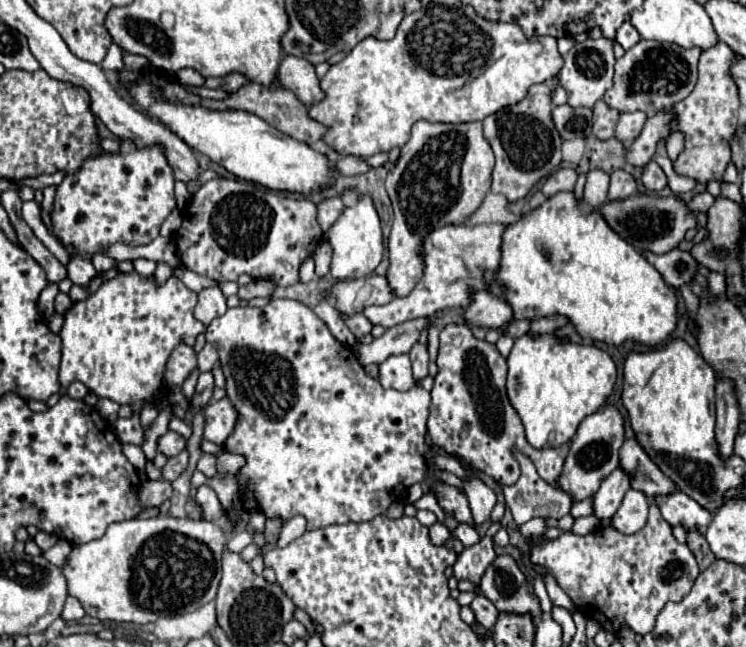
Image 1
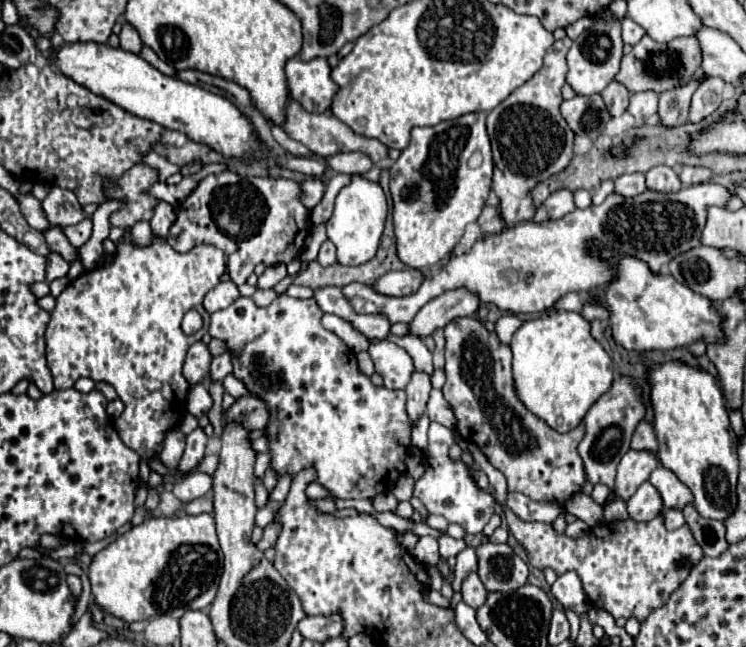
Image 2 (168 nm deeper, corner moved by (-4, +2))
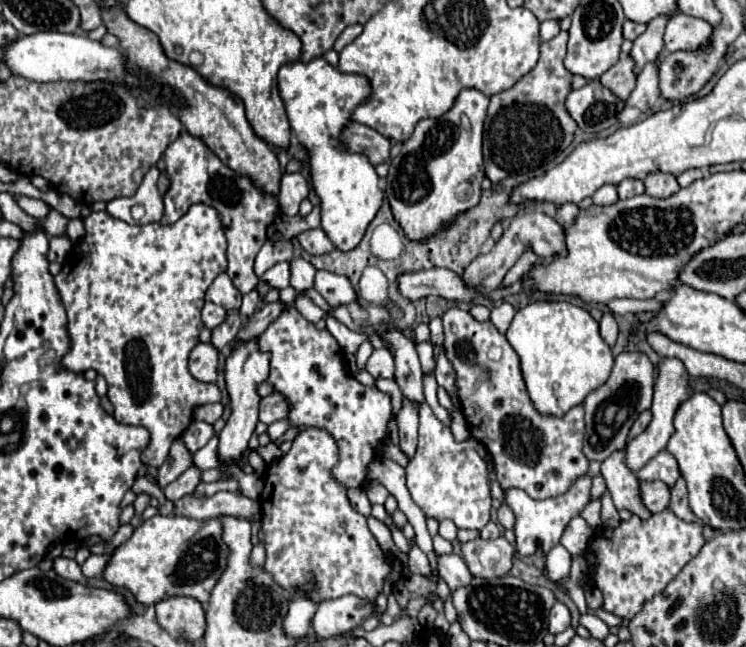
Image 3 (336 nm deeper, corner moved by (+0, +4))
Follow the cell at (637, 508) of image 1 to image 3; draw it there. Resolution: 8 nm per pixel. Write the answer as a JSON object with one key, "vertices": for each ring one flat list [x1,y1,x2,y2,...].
{"vertices":[[641,481,641,501,651,513,659,513,669,505,669,487,663,481]]}

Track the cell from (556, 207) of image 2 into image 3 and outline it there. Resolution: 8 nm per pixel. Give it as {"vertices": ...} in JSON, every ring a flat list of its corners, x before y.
{"vertices":[[563,203,557,207,557,213,555,213,555,221,559,225,569,225,569,221,573,221,573,217,579,213,579,207,575,203]]}

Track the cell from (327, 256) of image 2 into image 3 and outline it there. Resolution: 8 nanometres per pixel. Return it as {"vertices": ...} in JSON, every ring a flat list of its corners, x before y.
{"vertices":[[321,227,319,229,307,229,307,231,299,233,295,239,311,255,325,255,325,253,331,253,335,249,333,243,329,241,327,233]]}

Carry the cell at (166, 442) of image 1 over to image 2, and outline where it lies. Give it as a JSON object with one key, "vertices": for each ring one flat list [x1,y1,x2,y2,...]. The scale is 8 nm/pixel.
{"vertices":[[173,429,167,433,167,437,163,441,163,451,159,457,169,469,177,469,177,463,183,455,183,449,185,449,185,435,179,429]]}

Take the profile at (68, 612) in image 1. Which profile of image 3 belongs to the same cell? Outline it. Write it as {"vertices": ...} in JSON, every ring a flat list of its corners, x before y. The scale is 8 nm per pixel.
{"vertices":[[57,557,53,563,53,569,57,571,59,577,69,579,69,581,83,581,81,575,81,567,73,561,73,559,65,559,65,557]]}

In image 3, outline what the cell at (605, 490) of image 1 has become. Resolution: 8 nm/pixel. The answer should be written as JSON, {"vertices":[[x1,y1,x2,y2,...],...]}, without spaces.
{"vertices":[[665,359,665,361,661,361,659,375,657,375,657,381,655,381,653,407,651,407,653,421,649,423,645,433,641,433,639,437,635,437,633,441,627,443,625,463,633,473,637,473,645,463,649,463,657,453,661,453,667,447,667,443,669,443,669,439,673,435,673,415,675,415,677,407,681,405,681,401,685,401,689,397,689,393,691,393,691,389,687,387,687,369,683,365,683,361,681,359]]}

